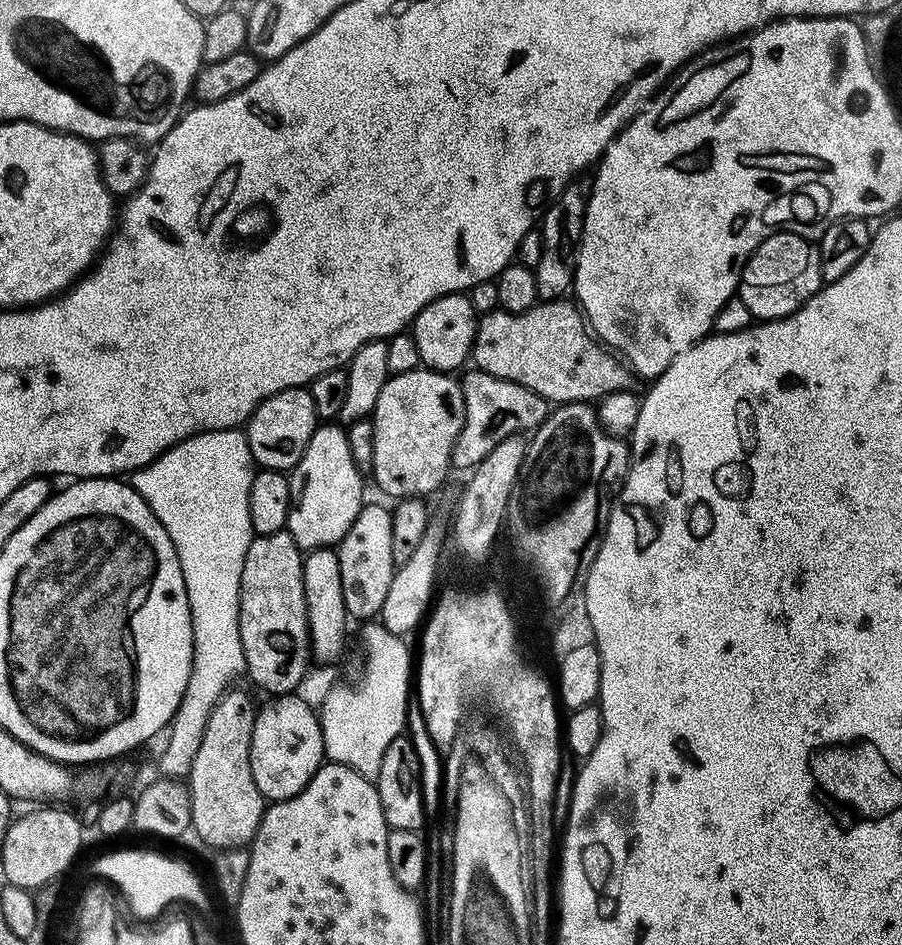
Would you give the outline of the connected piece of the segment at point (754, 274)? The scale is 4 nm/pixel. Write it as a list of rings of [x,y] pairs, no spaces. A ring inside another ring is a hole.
[[[775,232],[754,250],[740,272],[738,300],[757,321],[780,320],[790,316],[822,287],[820,253],[813,241],[793,232]],[[744,292],[744,293],[743,293]]]

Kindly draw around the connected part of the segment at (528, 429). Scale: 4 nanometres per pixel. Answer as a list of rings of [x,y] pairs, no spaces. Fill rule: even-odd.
[[[471,370],[462,376],[460,385],[464,395],[464,425],[454,442],[451,467],[471,470],[480,464],[502,442],[511,436],[531,433],[548,417],[549,401],[534,390],[506,378],[494,378],[479,370]]]

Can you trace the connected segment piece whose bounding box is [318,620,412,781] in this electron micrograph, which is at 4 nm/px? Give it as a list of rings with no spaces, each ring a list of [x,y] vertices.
[[[372,620],[363,628],[362,648],[366,662],[360,680],[332,687],[322,706],[319,705],[318,715],[325,757],[331,763],[346,765],[375,781],[387,747],[405,731],[408,688],[412,686],[412,658],[410,662],[406,640],[386,630],[384,624]]]

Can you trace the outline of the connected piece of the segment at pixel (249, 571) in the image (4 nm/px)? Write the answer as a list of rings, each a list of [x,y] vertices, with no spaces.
[[[286,530],[265,536],[253,535],[250,546],[246,550],[246,558],[242,562],[240,633],[247,668],[246,676],[262,691],[272,692],[268,694],[273,697],[295,693],[299,689],[296,687],[303,682],[304,675],[308,672],[308,664],[310,665],[308,614],[306,594],[303,592],[303,564],[302,549]]]

